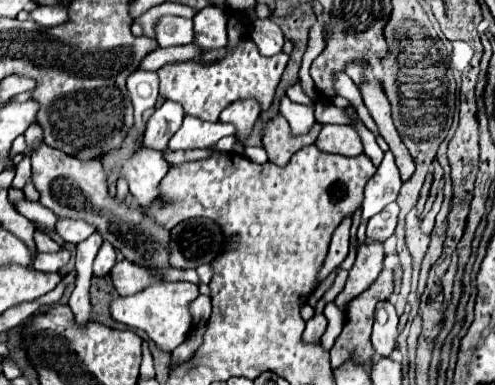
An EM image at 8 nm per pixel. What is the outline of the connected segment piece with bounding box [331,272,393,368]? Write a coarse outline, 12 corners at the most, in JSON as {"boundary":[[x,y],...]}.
{"boundary":[[391,272],[351,300],[331,348],[337,368],[351,354],[371,364],[375,304],[393,292]]}

